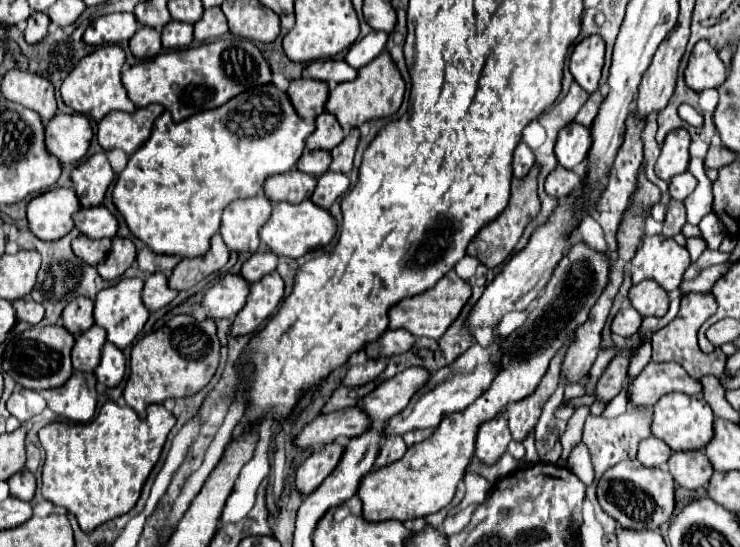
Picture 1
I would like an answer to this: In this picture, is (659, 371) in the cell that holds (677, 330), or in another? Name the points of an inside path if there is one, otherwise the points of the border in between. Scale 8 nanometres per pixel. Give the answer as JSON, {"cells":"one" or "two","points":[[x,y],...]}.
{"cells":"two","points":[[652,361],[677,362],[677,364],[685,368],[691,378],[700,381]]}

